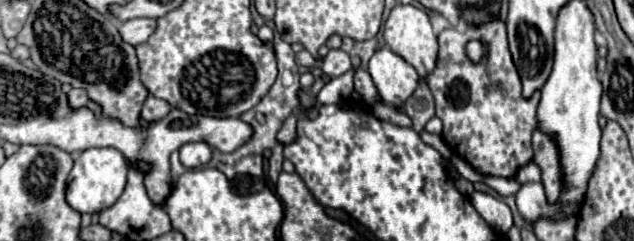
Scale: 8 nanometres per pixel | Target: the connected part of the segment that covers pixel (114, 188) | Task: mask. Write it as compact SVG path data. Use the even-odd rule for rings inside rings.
M96 147L86 149L74 159L74 167L70 171L70 181L66 189L66 201L78 213L100 213L102 209L112 207L124 191L128 173L128 161L114 147Z

